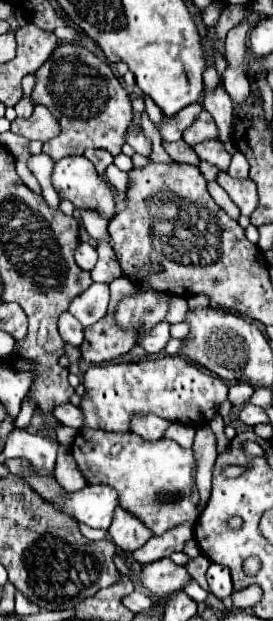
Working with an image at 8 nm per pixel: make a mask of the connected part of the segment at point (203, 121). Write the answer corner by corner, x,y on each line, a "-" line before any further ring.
204,110
196,122
184,132
184,142
190,144
190,146
196,146
200,142
206,142
206,140
216,140
218,138
218,128
216,128
216,122
214,118

